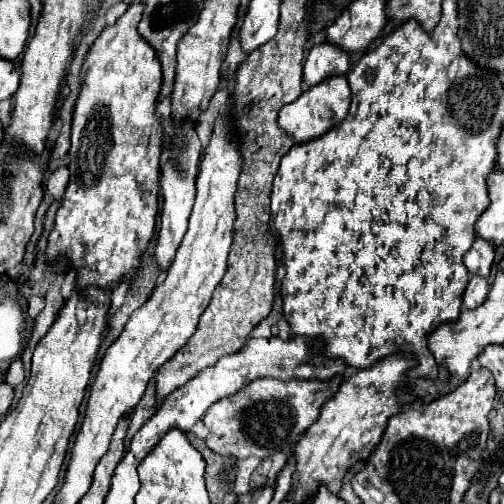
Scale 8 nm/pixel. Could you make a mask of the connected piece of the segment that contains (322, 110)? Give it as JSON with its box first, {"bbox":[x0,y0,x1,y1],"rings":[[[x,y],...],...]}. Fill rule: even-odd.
{"bbox":[277,75,351,145],"rings":[[[333,75],[333,77],[323,79],[321,83],[317,83],[309,91],[305,91],[297,101],[285,105],[279,111],[277,125],[293,139],[295,145],[301,145],[301,143],[307,143],[311,139],[321,137],[331,127],[339,125],[349,111],[349,103],[351,103],[351,91],[349,91],[347,77],[345,75]]]}

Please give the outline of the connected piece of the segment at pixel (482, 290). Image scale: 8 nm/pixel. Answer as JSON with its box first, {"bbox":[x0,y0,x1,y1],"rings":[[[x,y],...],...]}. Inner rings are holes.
{"bbox":[463,275,489,309],"rings":[[[473,275],[473,277],[469,279],[469,285],[467,285],[465,293],[463,293],[463,307],[467,307],[467,309],[479,307],[479,305],[485,301],[487,293],[489,293],[489,283],[487,283],[487,279],[483,279],[483,277],[479,277],[479,275]]]}

